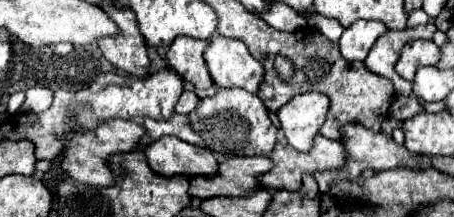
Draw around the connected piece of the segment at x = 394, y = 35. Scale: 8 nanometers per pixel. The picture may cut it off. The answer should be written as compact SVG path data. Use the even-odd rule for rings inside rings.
M429 22L429 24L424 26L415 26L415 28L405 28L405 30L389 30L369 50L369 54L365 58L367 70L373 72L373 74L377 74L377 76L389 78L397 94L409 96L412 92L412 82L397 76L395 62L397 62L397 58L401 54L401 48L407 42L417 39L431 40L433 34L435 34L435 30L437 28L435 28L433 22Z

